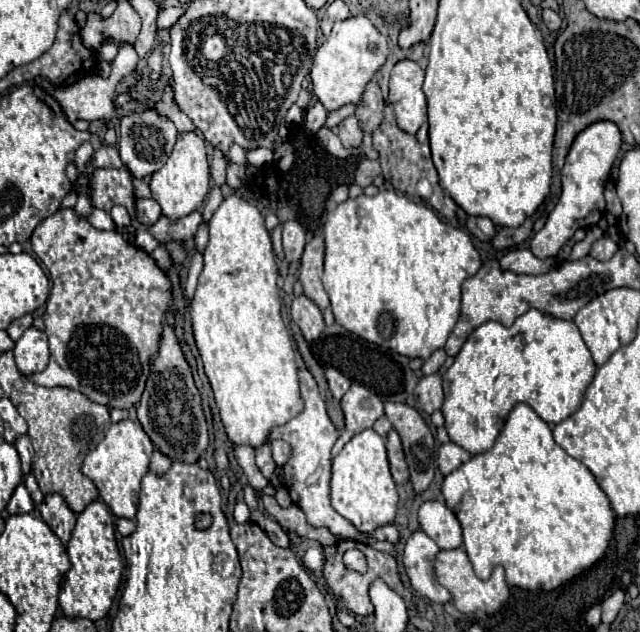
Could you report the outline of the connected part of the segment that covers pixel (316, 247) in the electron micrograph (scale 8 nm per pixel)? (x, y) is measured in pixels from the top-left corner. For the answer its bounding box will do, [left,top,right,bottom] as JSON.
[300,235,330,309]

